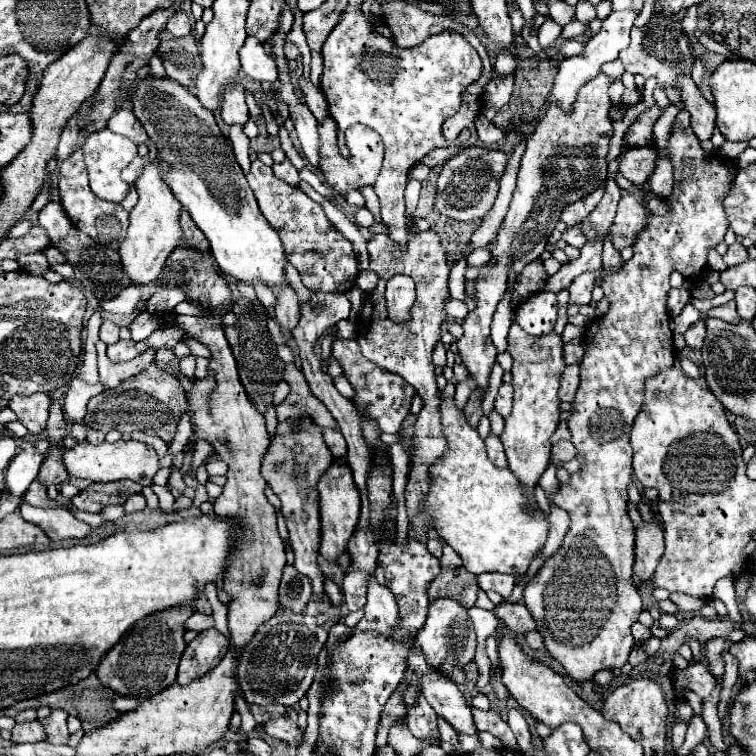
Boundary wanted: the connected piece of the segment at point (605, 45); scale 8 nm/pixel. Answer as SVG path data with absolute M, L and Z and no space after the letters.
M613 11L607 19L603 20L603 27L597 35L593 35L589 39L589 43L585 45L585 51L583 51L583 57L567 57L567 59L561 59L559 63L559 73L555 77L555 83L553 83L553 89L549 93L549 101L557 101L561 105L561 109L569 111L571 103L575 101L577 97L577 91L581 89L581 85L585 85L587 81L591 81L599 71L601 71L601 65L605 61L613 61L617 59L619 51L625 49L629 45L629 31L637 19L639 11Z

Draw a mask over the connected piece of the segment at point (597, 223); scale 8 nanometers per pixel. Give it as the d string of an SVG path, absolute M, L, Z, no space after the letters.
M619 157L609 163L609 179L605 181L603 199L597 203L597 207L591 211L591 215L579 225L581 231L587 235L587 239L595 237L597 233L601 233L605 237L611 223L613 223L615 209L617 209L617 203L621 199L621 189L619 189L617 181L615 181L617 171L619 171Z

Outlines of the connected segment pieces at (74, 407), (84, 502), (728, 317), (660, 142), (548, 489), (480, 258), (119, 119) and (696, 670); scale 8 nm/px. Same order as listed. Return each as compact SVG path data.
M72 379L69 391L64 400L65 413L71 417L74 422L82 421L87 413L87 403L89 399L104 390L105 387L101 386L101 383L96 385L80 385L80 379Z
M121 481L93 483L87 489L83 489L79 495L73 497L73 505L79 511L99 513L105 505L109 505L109 503L121 503L121 499L127 499L127 497L129 497L129 493L121 491Z
M729 301L729 303L721 305L721 307L715 307L715 309L711 309L707 315L709 315L709 317L723 319L723 321L727 321L727 323L739 323L739 321L741 321L741 317L737 315L737 309L735 309L735 301Z
M669 105L653 125L655 147L657 147L659 153L665 153L665 147L667 147L667 141L669 141L669 131L673 129L673 119L675 119L677 113L679 113L679 109L675 105Z
M549 465L549 467L545 469L541 481L539 481L539 487L547 493L549 499L551 499L551 495L555 495L555 491L559 491L559 481L557 481L557 477L555 477L555 469L557 469L555 465Z
M481 247L481 249L475 249L475 251L471 251L469 255L467 255L467 263L469 265L483 265L483 263L487 263L489 261L489 247Z
M119 109L111 119L109 119L109 125L107 125L113 133L121 133L129 139L133 139L135 143L145 143L147 141L147 135L145 135L145 129L141 127L139 119L133 117L131 109Z
M691 663L683 671L673 671L673 679L675 679L675 685L695 691L703 701L717 687L717 679L709 673L709 669L703 663Z

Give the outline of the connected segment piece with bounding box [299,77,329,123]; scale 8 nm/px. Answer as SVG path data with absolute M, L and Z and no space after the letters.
M305 77L299 79L299 87L305 93L305 101L307 101L309 111L315 115L315 119L319 123L323 123L329 117L329 113L327 113L327 101L325 101L323 91L319 87L315 87L313 83L309 83L309 79L305 79Z

